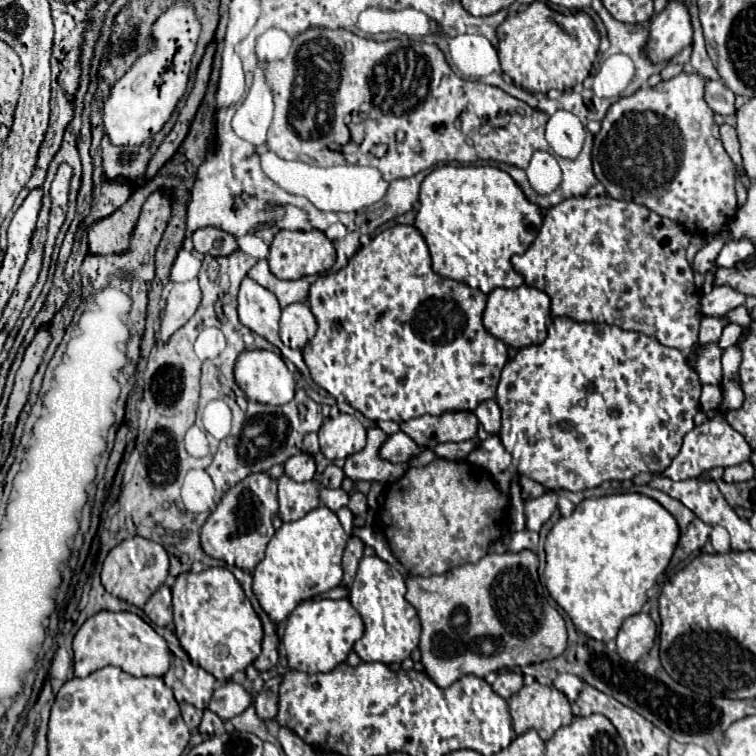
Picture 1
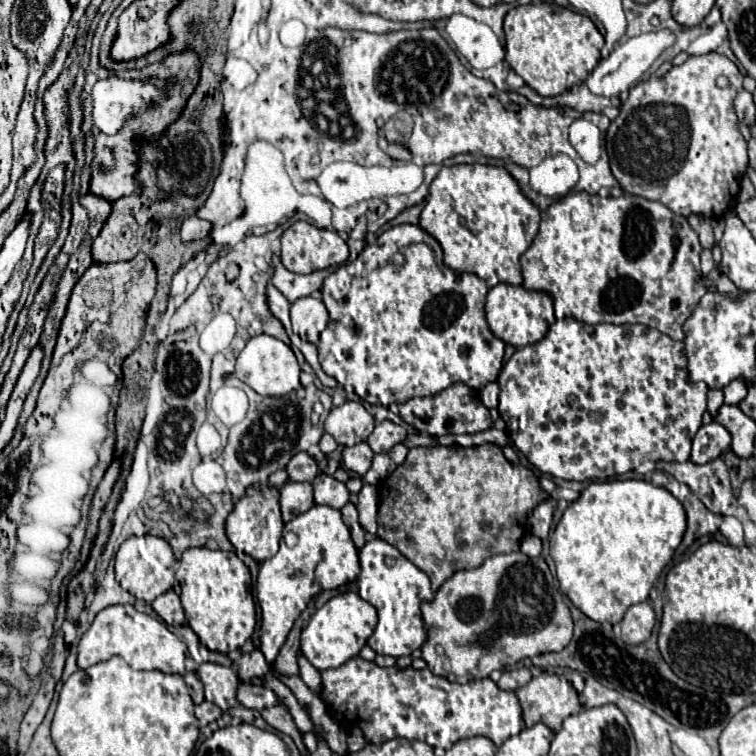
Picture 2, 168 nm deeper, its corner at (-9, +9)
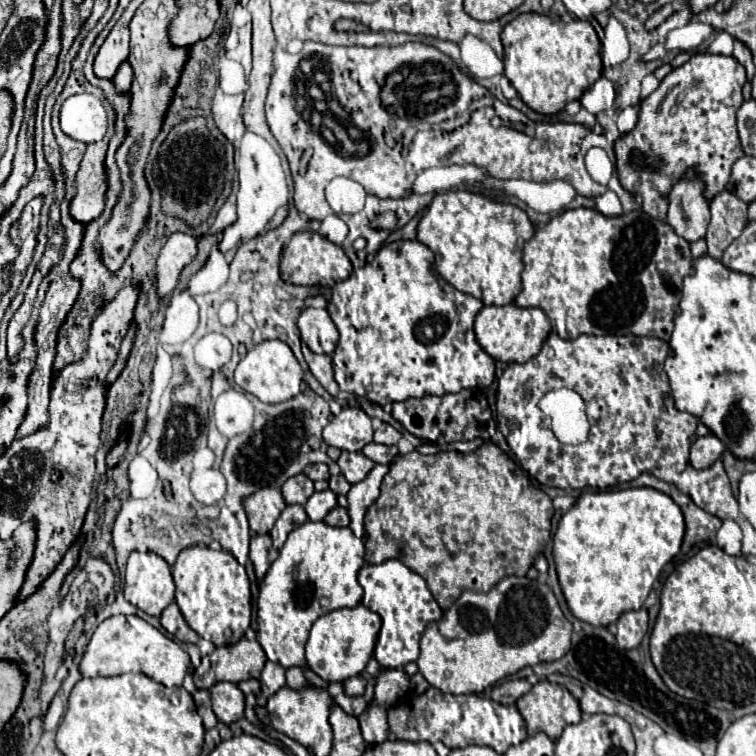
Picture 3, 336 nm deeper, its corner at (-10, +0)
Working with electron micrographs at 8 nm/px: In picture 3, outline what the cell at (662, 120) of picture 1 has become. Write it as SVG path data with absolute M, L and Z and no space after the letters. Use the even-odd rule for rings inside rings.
M692 54L690 60L674 68L662 82L660 88L642 100L638 110L638 122L634 130L628 134L622 134L616 144L616 172L620 178L620 184L634 196L642 200L642 210L654 218L664 220L666 208L670 202L670 188L682 180L682 176L688 170L694 170L694 174L704 184L704 196L706 202L714 200L718 192L724 192L730 182L732 166L738 158L744 156L744 150L738 140L736 130L736 110L742 104L742 86L746 82L746 72L734 60L732 56L712 56L712 54Z

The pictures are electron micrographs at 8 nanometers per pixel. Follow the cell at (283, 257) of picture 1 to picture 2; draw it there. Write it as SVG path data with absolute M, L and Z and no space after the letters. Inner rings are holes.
M307 221L293 223L281 237L281 263L293 273L313 273L333 265L345 263L349 257L347 243L329 229L319 229Z

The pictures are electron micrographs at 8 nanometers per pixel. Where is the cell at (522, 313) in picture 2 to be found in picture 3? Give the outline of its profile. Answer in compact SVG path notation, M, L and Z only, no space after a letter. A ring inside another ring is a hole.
M506 304L506 306L484 306L476 316L474 330L480 346L494 360L526 362L540 352L546 336L552 330L552 324L540 308L518 308L516 304Z

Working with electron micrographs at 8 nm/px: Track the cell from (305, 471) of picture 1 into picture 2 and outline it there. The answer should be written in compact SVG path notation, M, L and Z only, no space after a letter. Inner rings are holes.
M297 453L289 463L287 463L287 473L289 473L289 481L295 481L295 483L313 483L315 477L319 475L319 469L317 469L317 461L313 457L309 457L307 453Z

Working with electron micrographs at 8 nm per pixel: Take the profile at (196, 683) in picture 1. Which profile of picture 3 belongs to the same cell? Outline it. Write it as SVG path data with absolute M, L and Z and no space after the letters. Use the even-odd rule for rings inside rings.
M216 682L210 688L212 710L224 724L236 722L244 716L244 694L232 682Z

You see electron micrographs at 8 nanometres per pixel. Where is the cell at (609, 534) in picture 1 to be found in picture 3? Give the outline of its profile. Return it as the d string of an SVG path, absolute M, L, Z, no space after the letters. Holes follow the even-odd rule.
M654 488L584 492L562 516L552 546L570 612L588 624L608 626L624 612L642 608L662 568L680 552L682 538L680 508Z

